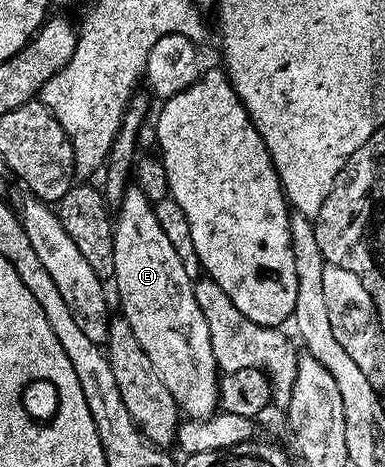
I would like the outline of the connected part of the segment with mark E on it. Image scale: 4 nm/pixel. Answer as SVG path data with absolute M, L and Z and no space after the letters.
M136 186L127 188L119 205L115 216L113 241L115 283L117 296L121 299L120 315L131 326L135 338L139 338L139 346L143 346L147 358L151 358L151 366L159 370L159 378L163 378L163 386L171 390L171 398L175 398L178 409L186 417L195 420L209 419L219 408L219 369L215 350L211 348L211 330L207 328L207 318L203 318L203 310L199 310L199 302L195 302L194 277L189 276L187 270L183 270L183 262L171 238L163 234L159 218L155 218L153 204L145 197L143 190Z

